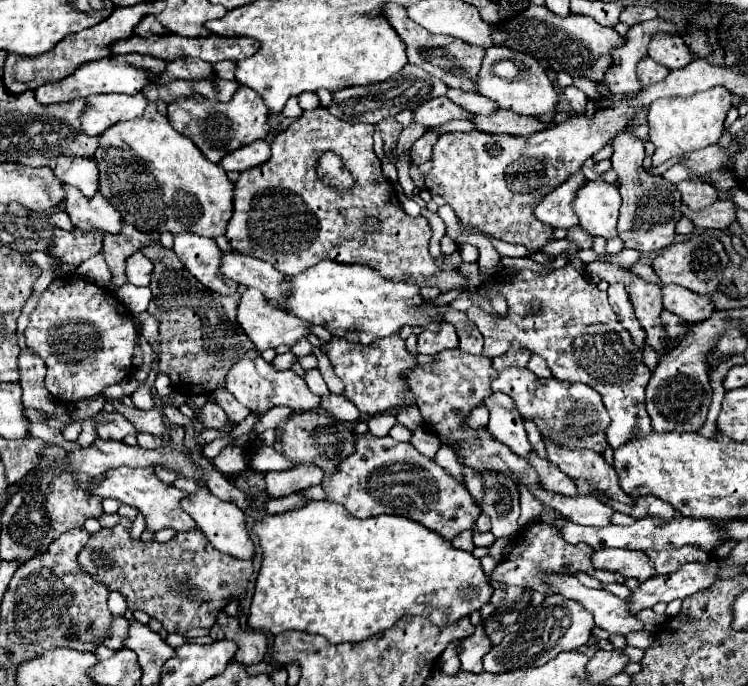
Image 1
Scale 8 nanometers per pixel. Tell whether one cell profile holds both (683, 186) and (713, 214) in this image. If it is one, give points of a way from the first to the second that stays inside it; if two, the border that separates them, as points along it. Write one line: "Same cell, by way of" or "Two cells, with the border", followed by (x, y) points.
Two cells, with the border (683, 205), (687, 205), (690, 209), (698, 210), (704, 209), (704, 207), (707, 207), (708, 205), (713, 205), (716, 201), (719, 200)

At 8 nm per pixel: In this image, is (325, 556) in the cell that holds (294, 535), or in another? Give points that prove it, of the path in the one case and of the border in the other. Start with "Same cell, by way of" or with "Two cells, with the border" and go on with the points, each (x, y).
Same cell, by way of (310, 542)

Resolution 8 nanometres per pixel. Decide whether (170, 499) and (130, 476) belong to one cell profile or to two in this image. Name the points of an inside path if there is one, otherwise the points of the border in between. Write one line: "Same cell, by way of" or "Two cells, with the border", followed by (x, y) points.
Same cell, by way of (150, 486)

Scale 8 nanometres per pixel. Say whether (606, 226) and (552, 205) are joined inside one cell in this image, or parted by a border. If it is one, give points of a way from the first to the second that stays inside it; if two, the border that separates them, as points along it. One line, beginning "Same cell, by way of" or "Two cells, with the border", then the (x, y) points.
Two cells, with the border (579, 226), (579, 217), (574, 211), (573, 202), (575, 202), (579, 190), (588, 184), (590, 178)

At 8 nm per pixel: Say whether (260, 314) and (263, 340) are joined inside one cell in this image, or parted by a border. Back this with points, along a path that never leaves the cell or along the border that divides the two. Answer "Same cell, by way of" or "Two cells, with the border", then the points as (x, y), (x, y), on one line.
Same cell, by way of (264, 327)

